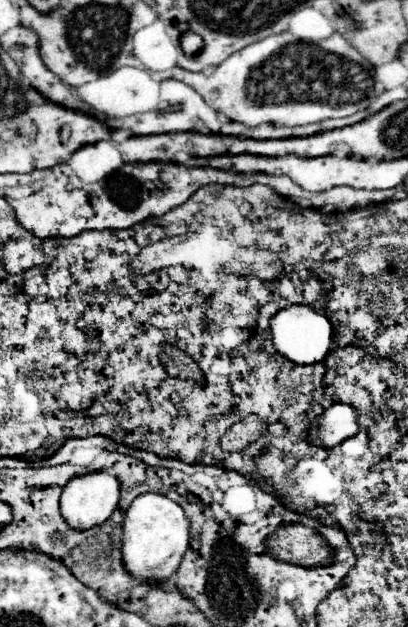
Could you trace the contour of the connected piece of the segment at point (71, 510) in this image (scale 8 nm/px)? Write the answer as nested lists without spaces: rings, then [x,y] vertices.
[[[98,470],[98,472],[88,472],[82,476],[72,476],[68,484],[62,488],[60,496],[60,510],[62,516],[72,524],[76,530],[88,530],[92,526],[98,526],[110,518],[110,514],[116,510],[120,500],[120,482],[116,476]]]

